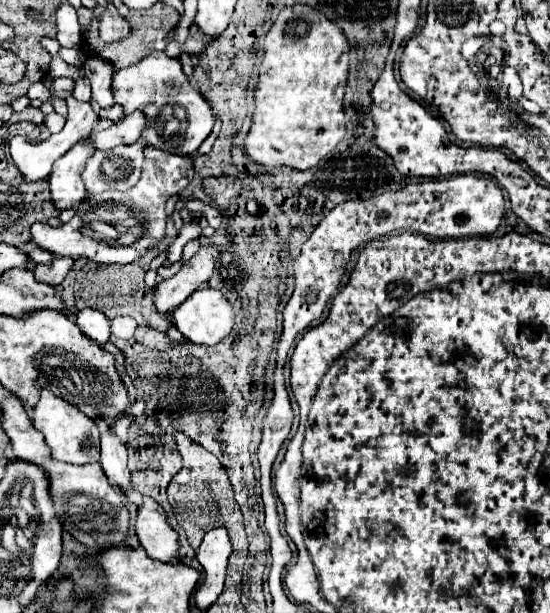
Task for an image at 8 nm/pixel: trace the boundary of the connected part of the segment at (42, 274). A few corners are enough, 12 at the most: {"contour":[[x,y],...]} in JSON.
{"contour":[[72,257],[38,263],[36,281],[56,287],[74,265]]}

